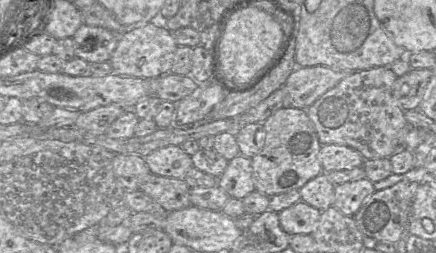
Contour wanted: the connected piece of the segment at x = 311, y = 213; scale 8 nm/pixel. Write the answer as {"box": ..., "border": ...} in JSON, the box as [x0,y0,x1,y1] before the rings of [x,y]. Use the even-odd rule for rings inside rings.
{"box":[278,200,321,235],"border":[[[300,200],[278,213],[280,226],[289,235],[311,234],[319,222],[321,212]]]}

